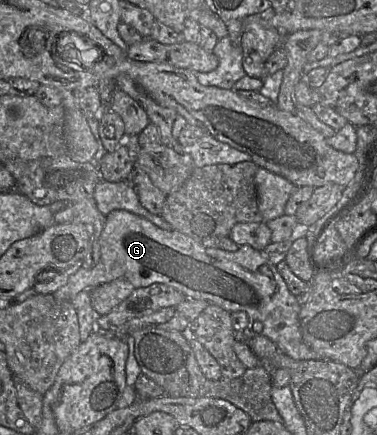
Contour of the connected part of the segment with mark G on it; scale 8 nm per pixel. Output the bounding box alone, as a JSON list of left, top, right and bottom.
[52,210,321,360]

